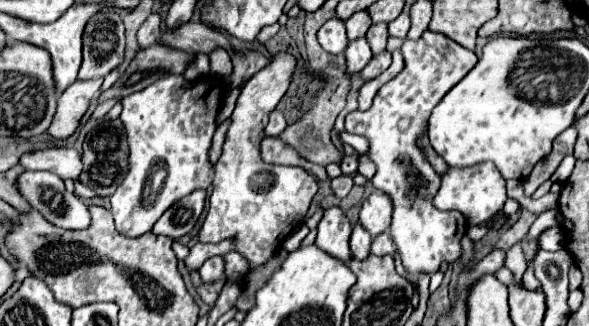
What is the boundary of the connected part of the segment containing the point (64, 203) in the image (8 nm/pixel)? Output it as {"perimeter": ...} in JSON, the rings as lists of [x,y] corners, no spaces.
{"perimeter":[[[22,172],[16,188],[34,210],[60,228],[80,230],[90,224],[86,204],[66,192],[62,178],[52,172]]]}

